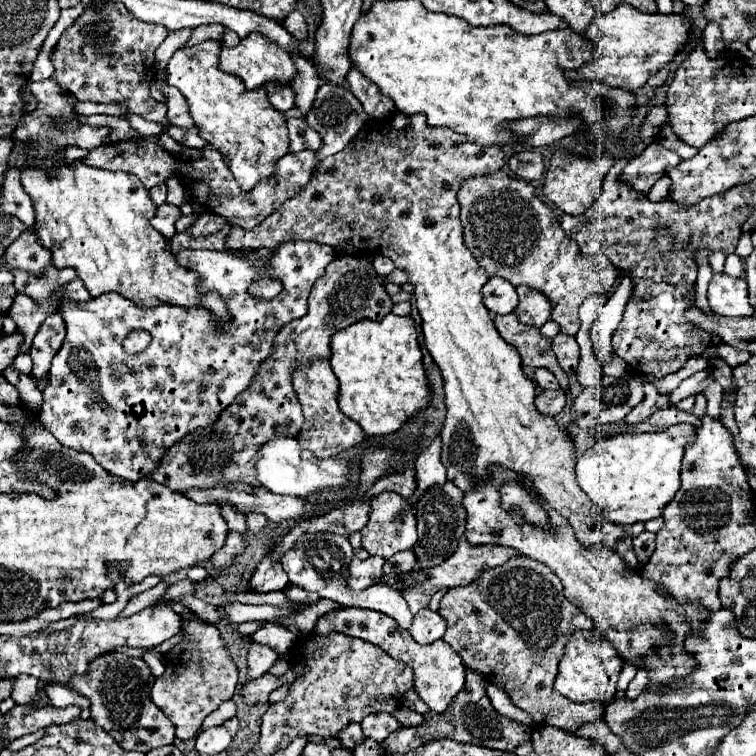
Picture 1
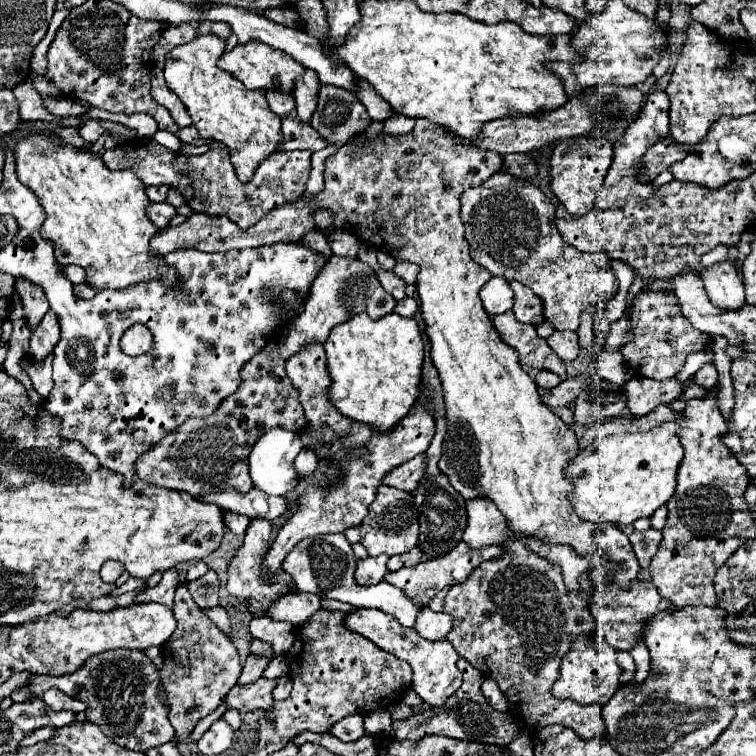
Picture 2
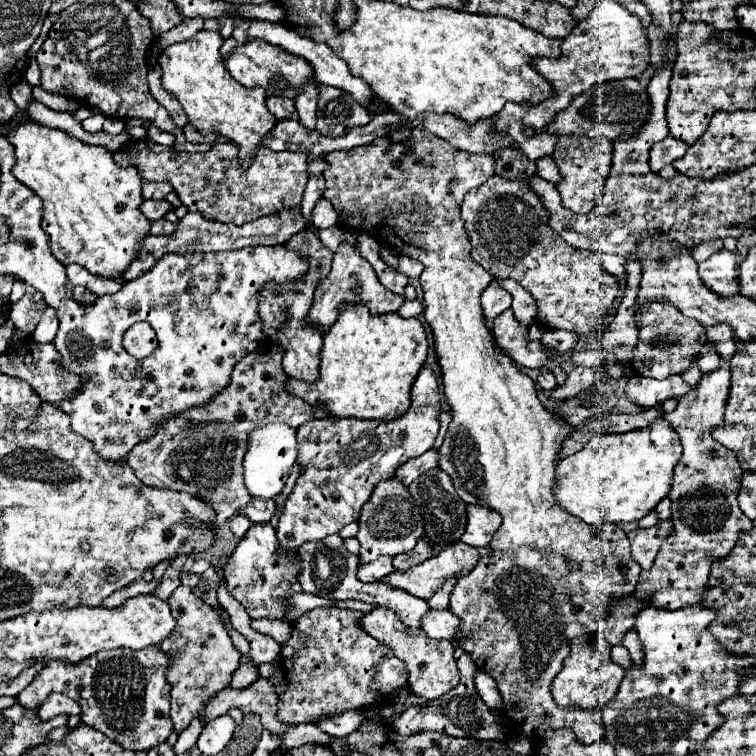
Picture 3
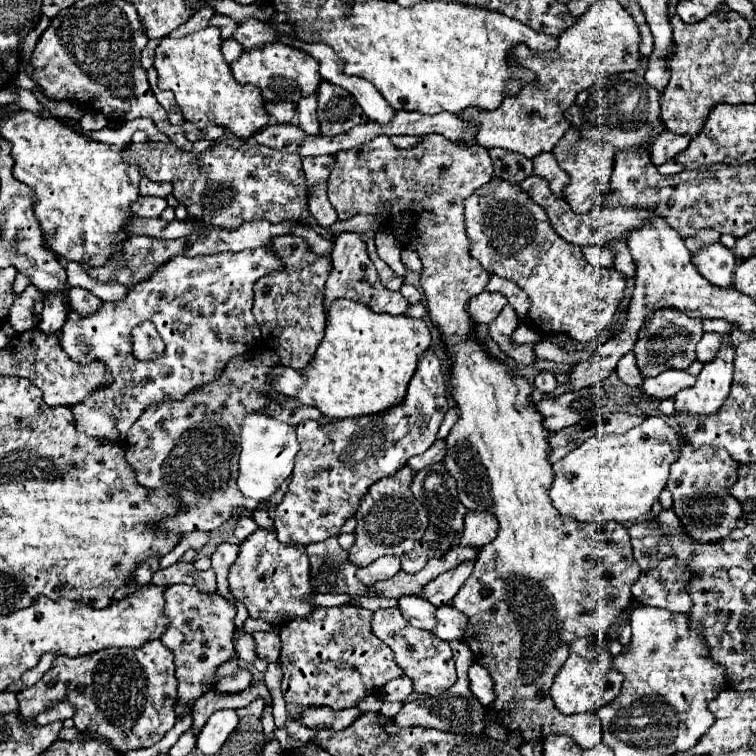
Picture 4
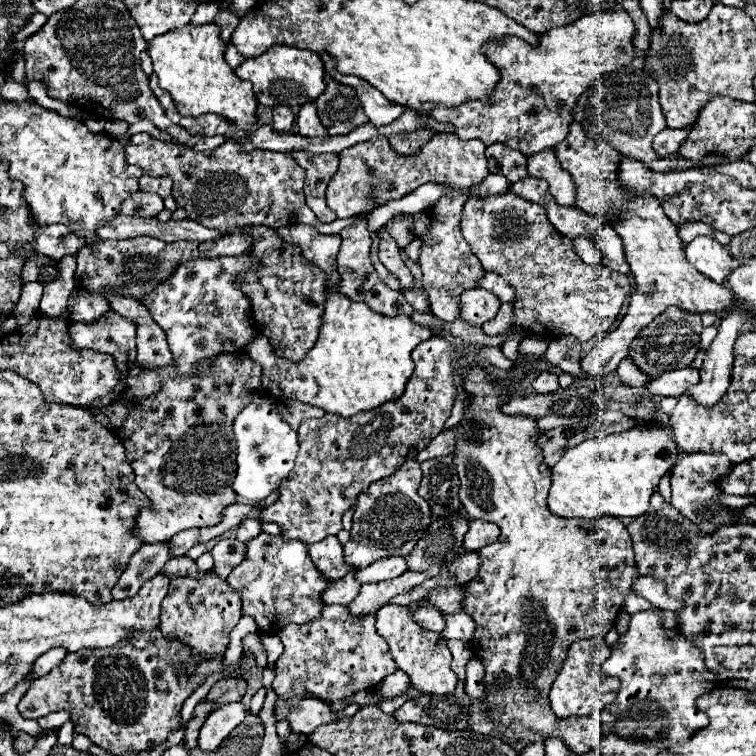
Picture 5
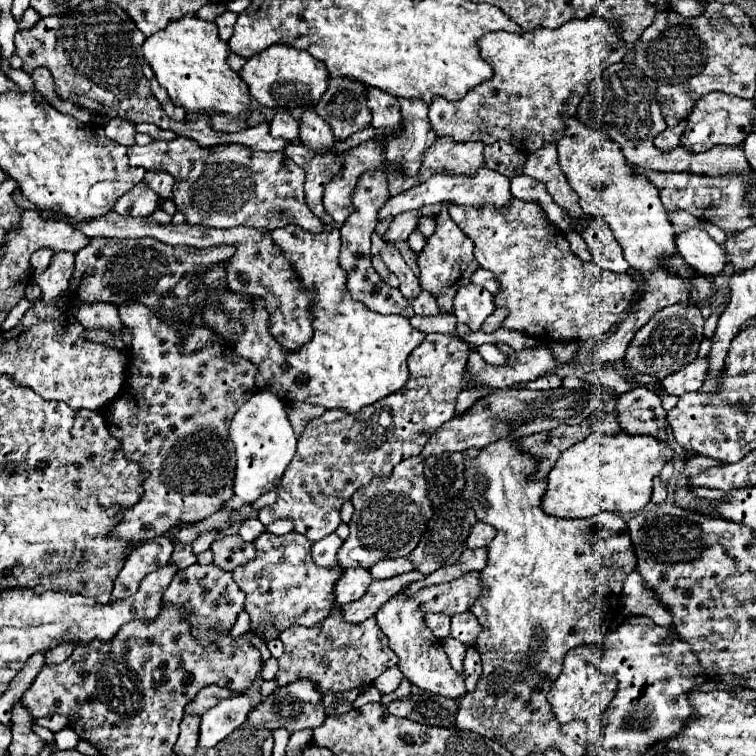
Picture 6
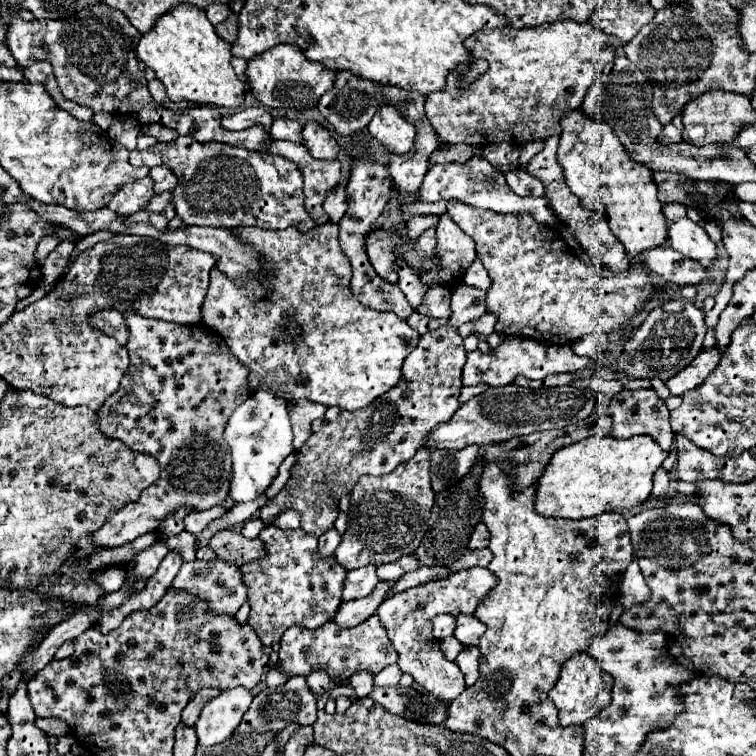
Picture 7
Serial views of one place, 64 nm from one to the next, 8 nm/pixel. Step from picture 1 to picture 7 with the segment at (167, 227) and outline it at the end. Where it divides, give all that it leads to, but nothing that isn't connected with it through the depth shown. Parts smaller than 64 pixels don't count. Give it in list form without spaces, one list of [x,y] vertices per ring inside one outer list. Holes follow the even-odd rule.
[[[146,176],[144,182],[132,182],[132,184],[126,184],[124,188],[118,188],[110,202],[108,202],[108,208],[112,212],[118,212],[122,216],[130,216],[134,212],[138,212],[154,194],[152,190],[152,180]]]

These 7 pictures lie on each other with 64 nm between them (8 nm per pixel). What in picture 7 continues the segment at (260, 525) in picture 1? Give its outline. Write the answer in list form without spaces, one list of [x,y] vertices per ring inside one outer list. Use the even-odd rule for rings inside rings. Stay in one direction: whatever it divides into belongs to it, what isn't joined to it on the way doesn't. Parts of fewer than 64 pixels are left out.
[[[270,522],[264,528],[264,532],[260,532],[258,538],[266,546],[266,556],[244,564],[240,570],[244,572],[244,584],[248,584],[248,602],[252,608],[248,624],[256,630],[262,644],[272,646],[280,642],[280,636],[290,626],[302,626],[302,628],[314,630],[326,624],[328,620],[332,620],[332,616],[336,616],[338,606],[342,602],[346,568],[334,556],[322,556],[318,552],[318,538],[304,530],[282,530],[276,526],[276,522]]]

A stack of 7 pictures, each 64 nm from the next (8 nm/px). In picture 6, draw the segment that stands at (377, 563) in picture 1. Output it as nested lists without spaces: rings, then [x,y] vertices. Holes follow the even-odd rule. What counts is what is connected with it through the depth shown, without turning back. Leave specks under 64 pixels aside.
[[[396,558],[396,560],[380,560],[380,564],[372,566],[372,578],[384,580],[384,578],[394,578],[404,572],[412,572],[414,566],[408,558]]]

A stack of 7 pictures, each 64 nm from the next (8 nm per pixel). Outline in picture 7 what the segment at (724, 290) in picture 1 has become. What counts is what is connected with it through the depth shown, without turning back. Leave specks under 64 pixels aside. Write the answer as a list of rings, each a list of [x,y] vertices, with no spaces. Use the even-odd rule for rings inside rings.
[[[688,216],[668,224],[668,244],[684,256],[700,260],[700,264],[706,264],[706,268],[710,268],[712,260],[718,256],[716,244],[708,238],[704,228],[692,222]]]

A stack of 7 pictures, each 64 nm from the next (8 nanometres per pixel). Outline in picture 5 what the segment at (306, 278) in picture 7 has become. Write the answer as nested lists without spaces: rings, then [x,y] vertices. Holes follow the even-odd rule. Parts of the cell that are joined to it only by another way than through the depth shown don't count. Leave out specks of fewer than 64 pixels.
[[[290,224],[280,228],[278,236],[298,246],[302,258],[324,272],[326,302],[318,340],[302,362],[292,362],[278,356],[270,340],[260,332],[244,346],[244,354],[262,366],[262,388],[274,398],[300,400],[344,418],[400,398],[408,378],[414,372],[410,354],[420,342],[428,340],[432,332],[426,326],[414,324],[410,316],[382,316],[370,310],[364,302],[336,298],[336,284],[340,284],[336,254],[342,242],[338,234],[326,236],[304,224]]]

